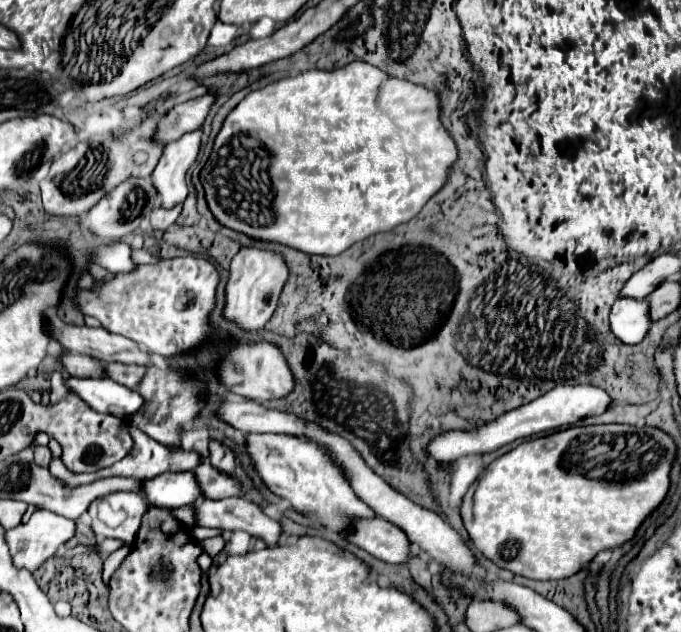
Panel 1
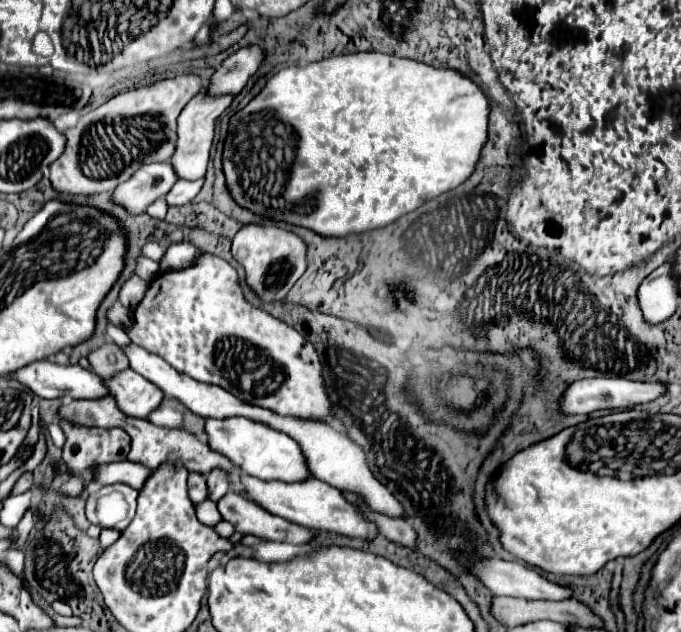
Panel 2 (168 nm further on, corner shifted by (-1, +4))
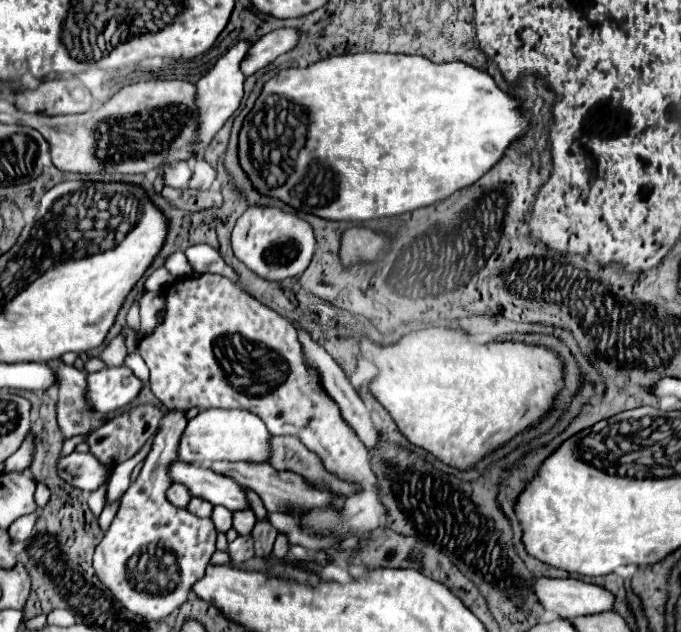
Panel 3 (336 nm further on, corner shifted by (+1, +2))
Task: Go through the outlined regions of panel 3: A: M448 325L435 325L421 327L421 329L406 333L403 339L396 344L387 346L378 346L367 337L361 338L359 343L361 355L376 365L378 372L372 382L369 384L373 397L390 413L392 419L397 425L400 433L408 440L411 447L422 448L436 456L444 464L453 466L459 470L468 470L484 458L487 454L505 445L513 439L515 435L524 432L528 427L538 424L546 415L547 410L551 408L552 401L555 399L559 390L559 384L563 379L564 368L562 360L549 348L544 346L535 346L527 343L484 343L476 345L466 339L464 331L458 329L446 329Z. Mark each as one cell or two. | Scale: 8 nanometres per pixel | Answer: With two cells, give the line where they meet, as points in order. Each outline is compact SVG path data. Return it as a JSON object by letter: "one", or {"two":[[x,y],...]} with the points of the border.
{"A":"one"}

